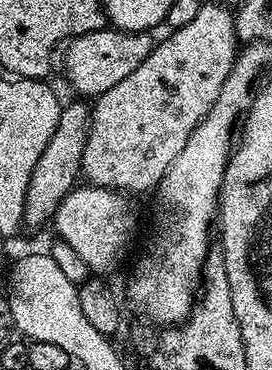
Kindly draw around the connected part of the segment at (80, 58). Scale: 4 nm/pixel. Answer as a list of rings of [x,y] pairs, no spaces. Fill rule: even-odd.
[[[106,26],[98,32],[88,32],[75,36],[68,41],[65,52],[65,76],[81,98],[96,98],[102,96],[111,86],[123,82],[127,74],[132,74],[151,54],[155,43],[149,32],[120,32],[119,29]],[[69,48],[69,49],[68,49]]]

